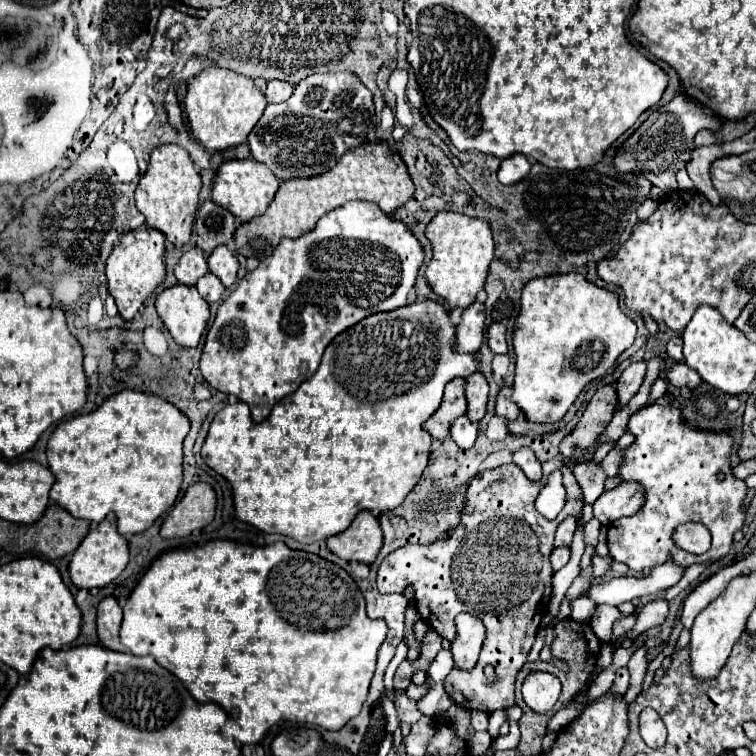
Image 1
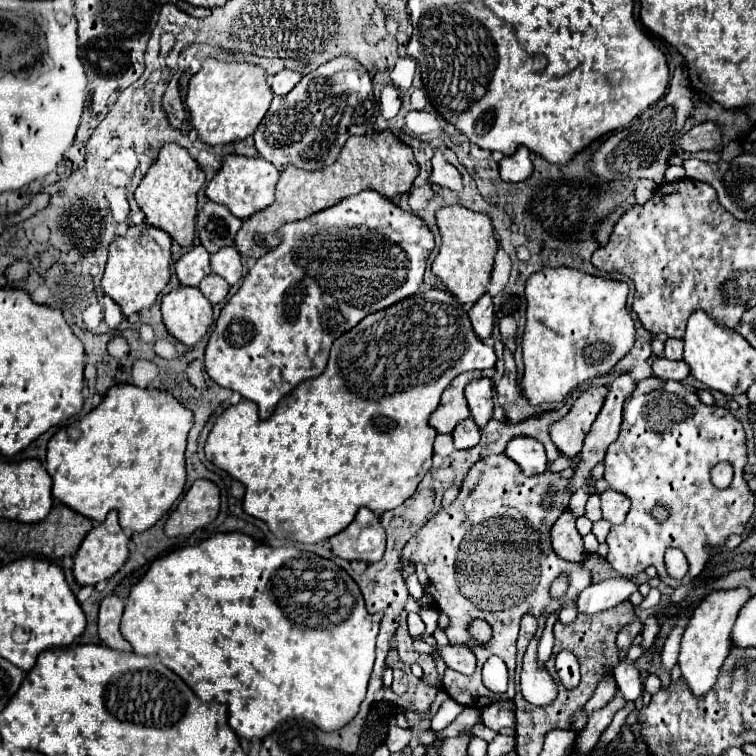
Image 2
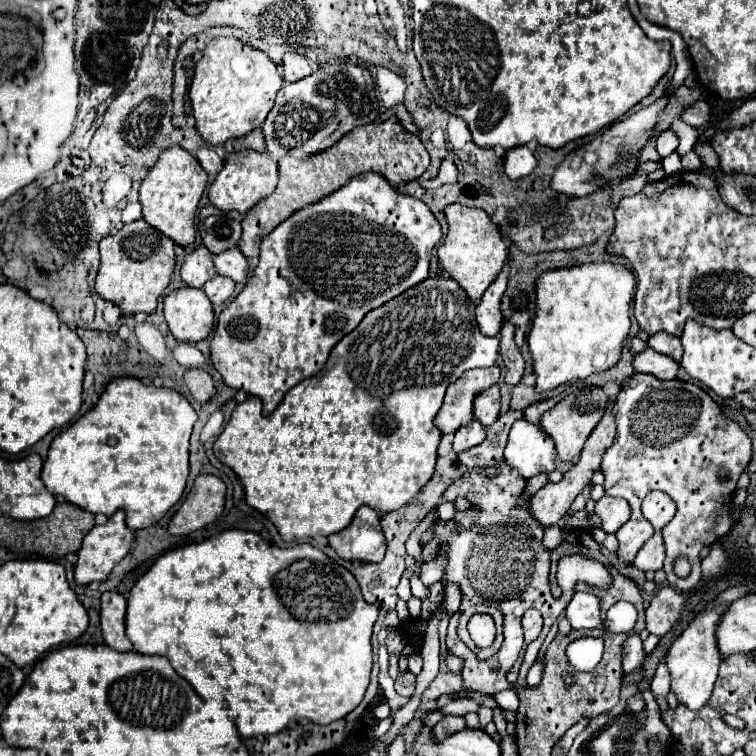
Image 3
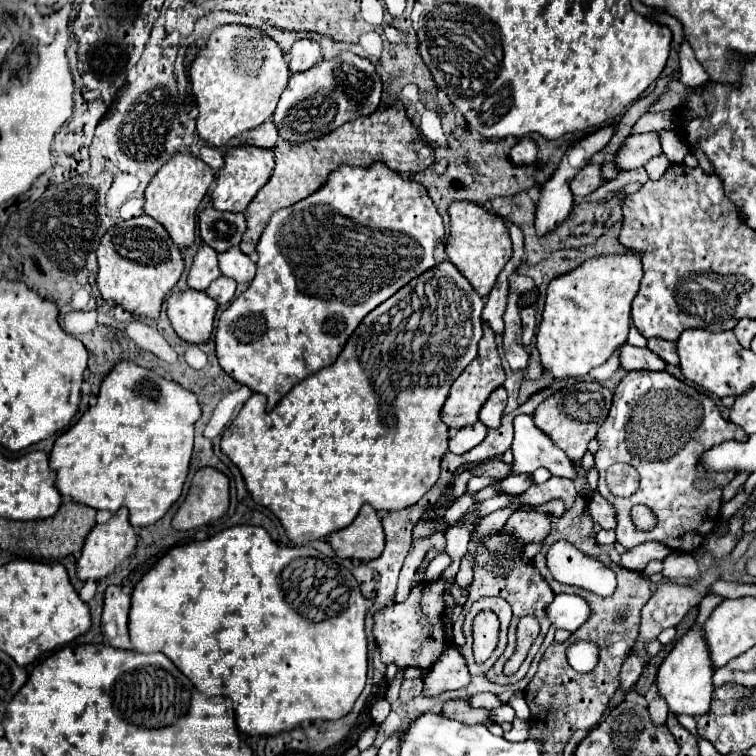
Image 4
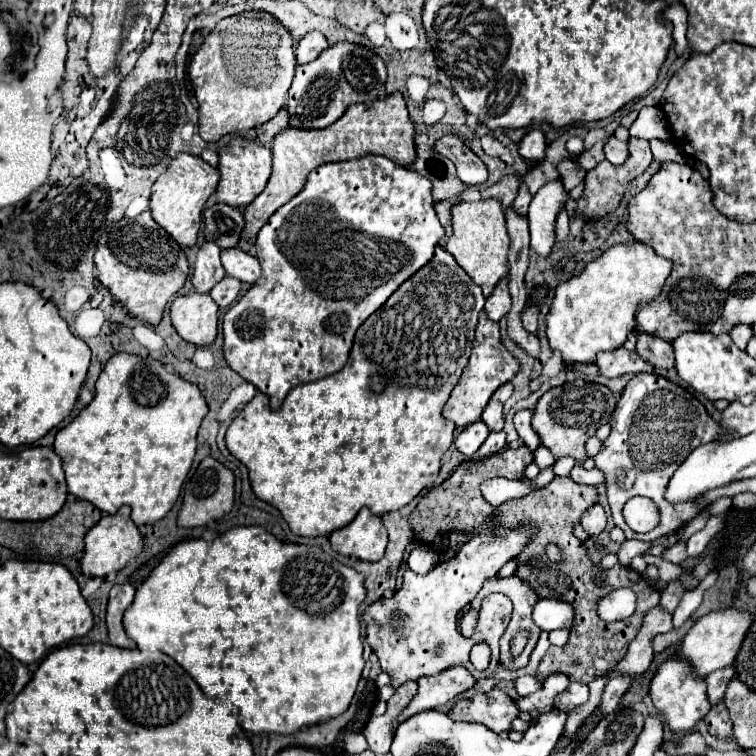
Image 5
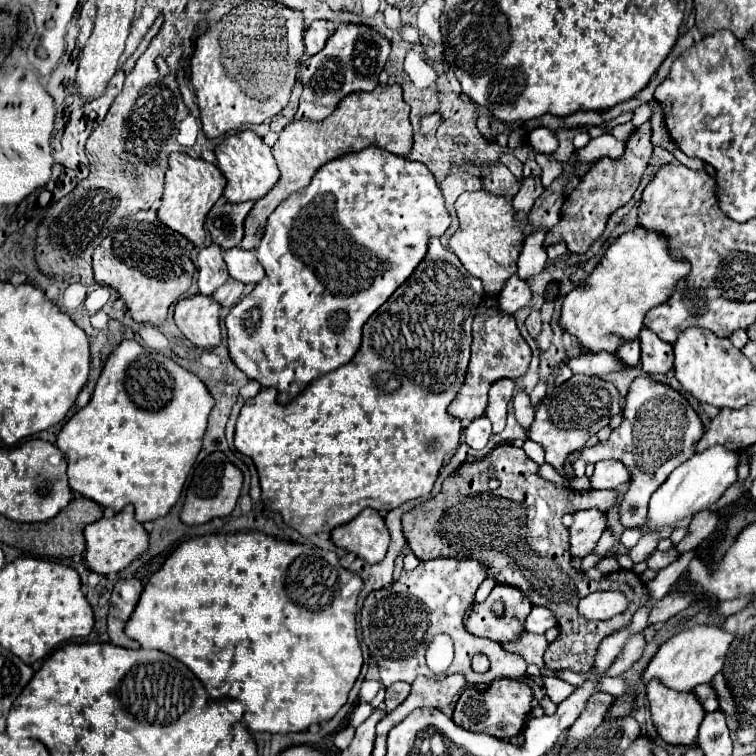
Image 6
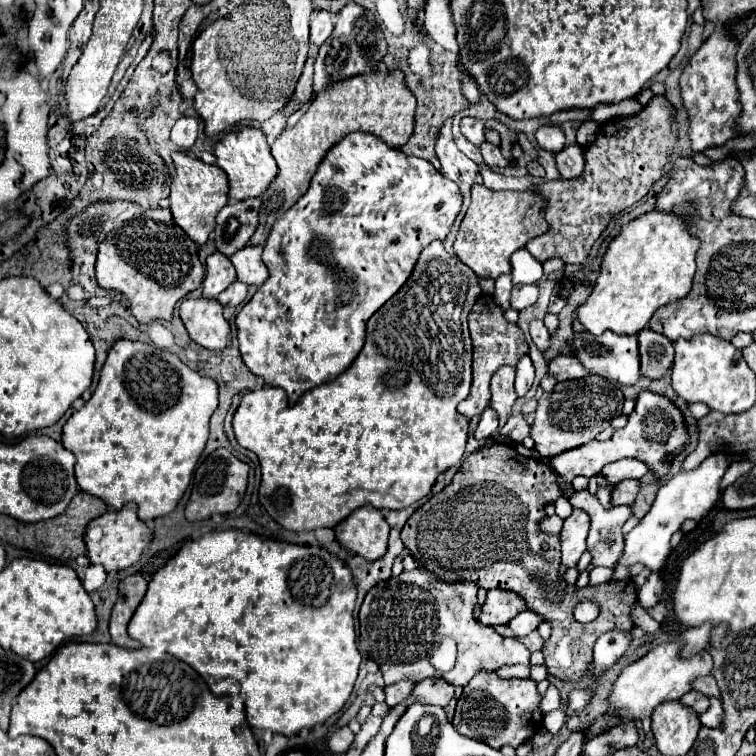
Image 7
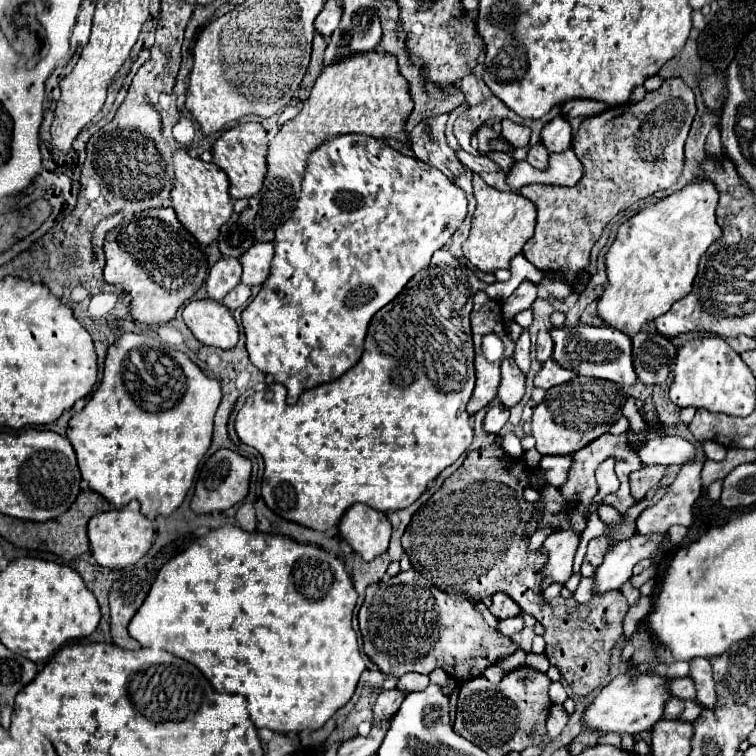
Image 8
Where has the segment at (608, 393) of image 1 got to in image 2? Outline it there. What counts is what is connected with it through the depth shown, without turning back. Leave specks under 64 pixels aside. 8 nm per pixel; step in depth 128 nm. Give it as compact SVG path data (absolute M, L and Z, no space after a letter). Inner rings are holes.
M606 386L584 390L574 402L572 410L552 426L552 440L564 456L574 458L580 454L584 438L590 426L594 424L596 414L600 414L602 410L606 394L608 394Z

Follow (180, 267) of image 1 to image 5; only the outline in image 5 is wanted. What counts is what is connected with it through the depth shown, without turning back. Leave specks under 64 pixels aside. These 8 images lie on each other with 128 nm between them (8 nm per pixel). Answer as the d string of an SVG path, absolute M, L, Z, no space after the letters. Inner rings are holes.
M204 242L198 250L192 272L192 284L196 292L210 292L212 286L224 278L224 274L226 272L220 262L220 248L214 242Z

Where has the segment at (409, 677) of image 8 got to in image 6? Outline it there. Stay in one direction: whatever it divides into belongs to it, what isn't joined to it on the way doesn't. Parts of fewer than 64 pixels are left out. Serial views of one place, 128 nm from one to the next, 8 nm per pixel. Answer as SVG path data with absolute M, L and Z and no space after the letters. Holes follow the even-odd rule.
M396 682L390 688L386 688L386 700L384 700L386 714L392 712L398 704L402 704L406 700L408 692L410 692L410 684L406 684L406 682Z

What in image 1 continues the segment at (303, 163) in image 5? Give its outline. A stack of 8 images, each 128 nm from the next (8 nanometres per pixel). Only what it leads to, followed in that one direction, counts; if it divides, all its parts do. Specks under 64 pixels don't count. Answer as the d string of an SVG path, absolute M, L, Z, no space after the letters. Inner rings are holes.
M386 142L366 144L358 146L356 150L348 150L338 162L336 168L332 168L328 174L320 174L316 178L294 178L288 182L282 182L272 204L268 210L242 224L234 232L234 244L238 254L244 258L266 258L272 254L282 238L298 238L312 230L320 216L344 206L348 200L366 200L374 202L384 210L384 214L392 214L400 206L404 206L414 194L414 184L408 176L408 170L398 154L390 152Z

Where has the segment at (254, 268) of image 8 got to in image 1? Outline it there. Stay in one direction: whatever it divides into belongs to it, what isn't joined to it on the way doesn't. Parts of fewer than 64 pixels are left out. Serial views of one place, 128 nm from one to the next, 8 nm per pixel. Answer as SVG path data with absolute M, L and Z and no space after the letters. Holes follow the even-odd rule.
M218 246L210 256L208 256L208 268L214 276L222 280L224 286L232 286L236 282L236 272L238 272L238 260L234 252L228 246Z

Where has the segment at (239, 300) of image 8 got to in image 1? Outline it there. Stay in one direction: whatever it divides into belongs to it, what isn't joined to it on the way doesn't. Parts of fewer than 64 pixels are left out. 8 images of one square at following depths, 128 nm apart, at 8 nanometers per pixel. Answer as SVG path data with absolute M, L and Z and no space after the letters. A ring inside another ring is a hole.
M204 274L204 278L200 278L198 282L196 282L196 288L198 288L198 292L200 292L200 296L208 302L208 304L212 304L212 302L218 302L220 298L222 298L222 294L224 294L224 284L220 282L220 278L216 278L214 274Z

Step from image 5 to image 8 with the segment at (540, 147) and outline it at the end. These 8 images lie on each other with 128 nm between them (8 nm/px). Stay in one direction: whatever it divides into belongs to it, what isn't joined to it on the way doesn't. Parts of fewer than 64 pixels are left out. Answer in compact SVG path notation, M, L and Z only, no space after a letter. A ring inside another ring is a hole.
M556 116L542 128L540 140L548 152L564 152L572 146L572 128L566 122L566 118Z

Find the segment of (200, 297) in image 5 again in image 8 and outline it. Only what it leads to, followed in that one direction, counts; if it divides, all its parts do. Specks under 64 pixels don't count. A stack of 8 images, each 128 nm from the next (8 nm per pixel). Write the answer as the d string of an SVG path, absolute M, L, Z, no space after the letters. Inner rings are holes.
M190 300L182 318L194 338L206 346L228 350L238 342L238 324L234 322L230 310L216 300Z

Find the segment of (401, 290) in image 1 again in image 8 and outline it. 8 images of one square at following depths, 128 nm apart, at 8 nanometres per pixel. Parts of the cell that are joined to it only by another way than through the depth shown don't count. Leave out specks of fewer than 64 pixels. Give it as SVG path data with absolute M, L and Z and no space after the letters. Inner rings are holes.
M342 134L342 136L336 136L328 142L324 142L322 146L318 146L310 154L306 174L304 174L304 182L302 182L302 194L298 198L296 210L276 230L276 236L274 236L274 242L272 242L274 244L274 258L272 258L272 266L270 266L270 276L262 284L262 290L258 292L258 296L242 310L242 328L244 328L244 334L246 334L246 350L248 350L250 362L260 372L272 374L276 382L286 386L288 404L294 404L304 390L340 378L348 368L352 368L360 360L362 350L364 350L366 328L368 328L372 316L382 306L386 306L396 294L400 294L400 290L408 284L408 280L414 274L418 274L430 262L430 256L432 256L434 250L442 248L450 240L454 230L464 222L466 212L468 212L466 194L464 194L462 188L458 188L438 168L434 168L426 162L420 162L414 156L404 156L404 154L396 152L384 140L376 140L376 138L364 136L364 134Z

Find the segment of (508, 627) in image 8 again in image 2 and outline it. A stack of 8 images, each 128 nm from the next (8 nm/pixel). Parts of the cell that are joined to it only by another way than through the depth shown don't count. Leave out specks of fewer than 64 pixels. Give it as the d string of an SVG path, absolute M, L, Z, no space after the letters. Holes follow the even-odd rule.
M610 578L598 584L590 584L578 596L578 612L582 614L598 614L618 606L620 602L628 600L636 590L638 582L628 578Z

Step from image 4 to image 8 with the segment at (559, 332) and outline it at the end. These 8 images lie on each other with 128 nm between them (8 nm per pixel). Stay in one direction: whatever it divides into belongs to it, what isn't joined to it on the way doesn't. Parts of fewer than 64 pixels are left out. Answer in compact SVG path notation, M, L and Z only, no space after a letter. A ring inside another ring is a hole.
M694 180L680 192L646 206L618 228L616 240L604 258L608 284L596 306L596 316L606 326L632 336L692 290L700 256L720 238L716 202L716 188L708 180Z

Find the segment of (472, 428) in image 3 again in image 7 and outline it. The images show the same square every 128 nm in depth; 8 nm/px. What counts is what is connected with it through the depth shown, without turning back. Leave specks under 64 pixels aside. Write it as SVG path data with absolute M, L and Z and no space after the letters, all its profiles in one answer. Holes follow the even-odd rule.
M486 408L480 416L480 422L478 422L478 428L474 430L474 438L476 440L486 440L490 438L492 434L498 432L498 418L496 418L496 412L492 408Z

